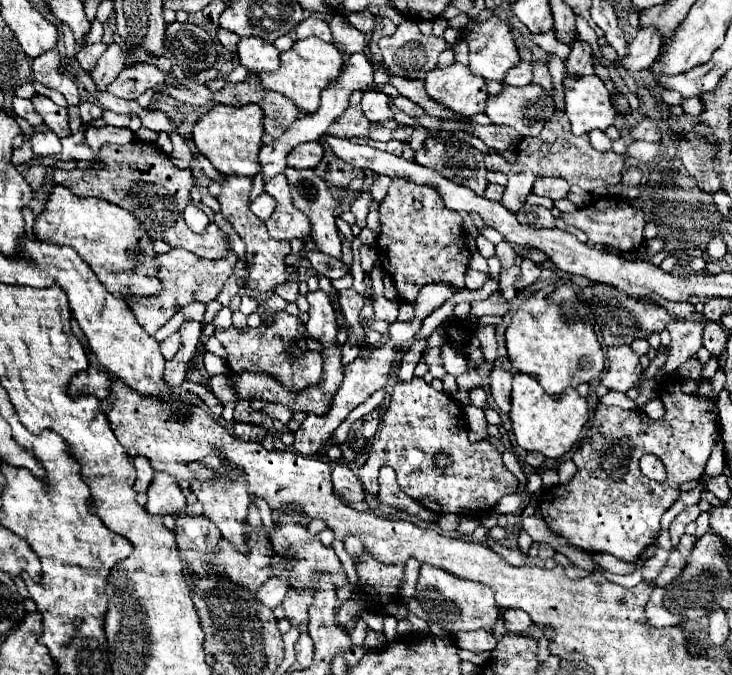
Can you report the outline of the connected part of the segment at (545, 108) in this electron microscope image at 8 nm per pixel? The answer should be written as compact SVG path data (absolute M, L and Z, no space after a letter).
M534 83L524 87L504 87L486 101L486 115L492 123L514 127L522 137L536 137L552 117L552 111L554 101Z

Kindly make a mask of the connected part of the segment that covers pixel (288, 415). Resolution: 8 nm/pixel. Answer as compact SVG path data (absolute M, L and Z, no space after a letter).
M252 399L252 409L262 409L264 413L272 415L274 419L280 419L282 423L288 423L292 419L292 411L288 407L282 407L282 405L272 405L272 403L266 403L266 401L260 401L260 399Z

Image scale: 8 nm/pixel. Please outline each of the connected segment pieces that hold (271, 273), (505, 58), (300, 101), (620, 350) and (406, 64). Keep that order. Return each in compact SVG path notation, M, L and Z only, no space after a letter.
M228 177L228 185L222 185L222 193L218 195L218 201L222 205L220 211L234 225L234 229L238 231L238 235L246 243L246 259L248 259L248 265L250 265L250 275L248 275L246 285L254 291L272 291L276 285L288 281L284 257L290 253L290 243L272 239L268 235L268 229L266 229L264 221L258 219L248 209L250 189L252 189L252 179L248 179L248 177Z
M490 17L484 23L470 23L464 27L462 37L470 49L468 69L474 75L502 81L504 73L520 61L510 27L498 17Z
M308 37L296 41L288 51L280 53L280 67L274 73L260 73L260 83L264 89L278 91L292 99L304 113L314 113L320 105L320 91L340 73L342 53L336 45L320 41L320 37Z
M630 345L608 347L606 357L608 357L608 369L602 377L602 383L608 389L626 393L630 387L634 387L638 383L642 365L640 365L638 353L632 351Z
M402 21L394 35L384 35L378 41L384 63L390 73L424 79L438 63L438 55L448 47L442 37L422 35L418 23Z

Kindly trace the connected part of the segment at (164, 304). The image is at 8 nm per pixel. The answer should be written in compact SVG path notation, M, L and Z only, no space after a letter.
M170 249L168 253L158 255L158 261L160 261L158 275L160 275L164 291L154 297L130 297L128 299L132 313L136 315L138 323L144 327L144 331L148 335L154 335L176 313L178 305L184 307L194 301L210 303L218 295L218 291L224 287L226 279L230 277L230 273L238 261L238 255L230 249L224 259L200 259L198 255L192 255L190 251Z

